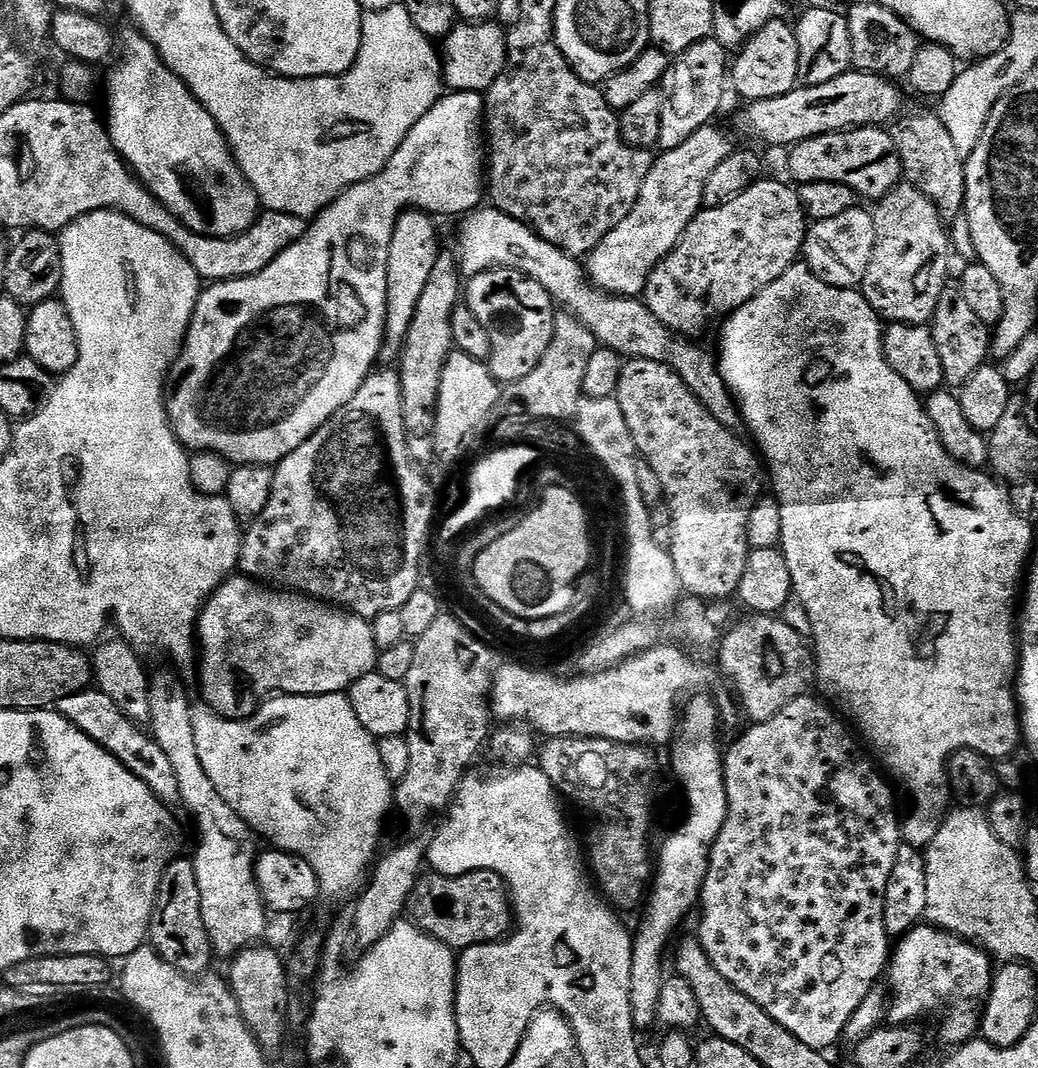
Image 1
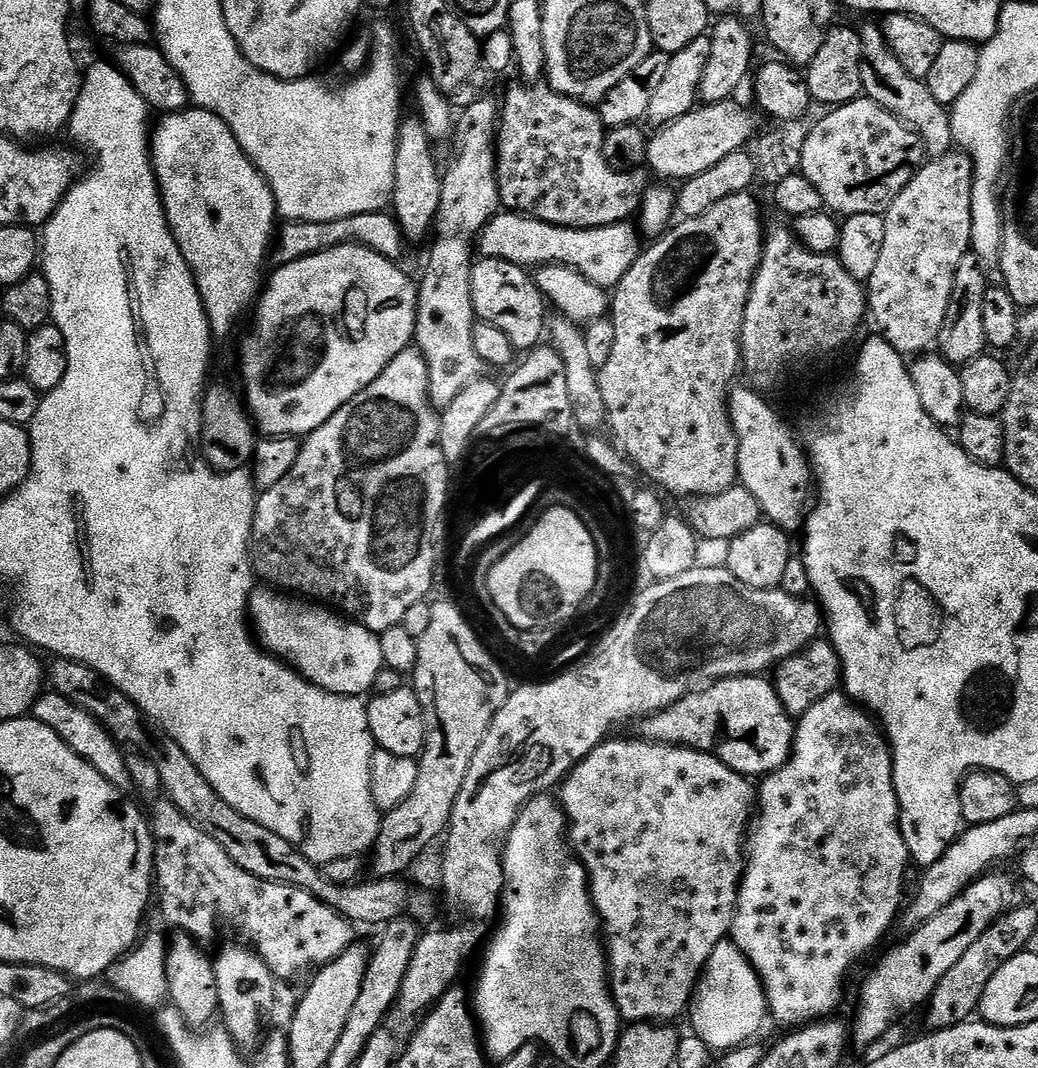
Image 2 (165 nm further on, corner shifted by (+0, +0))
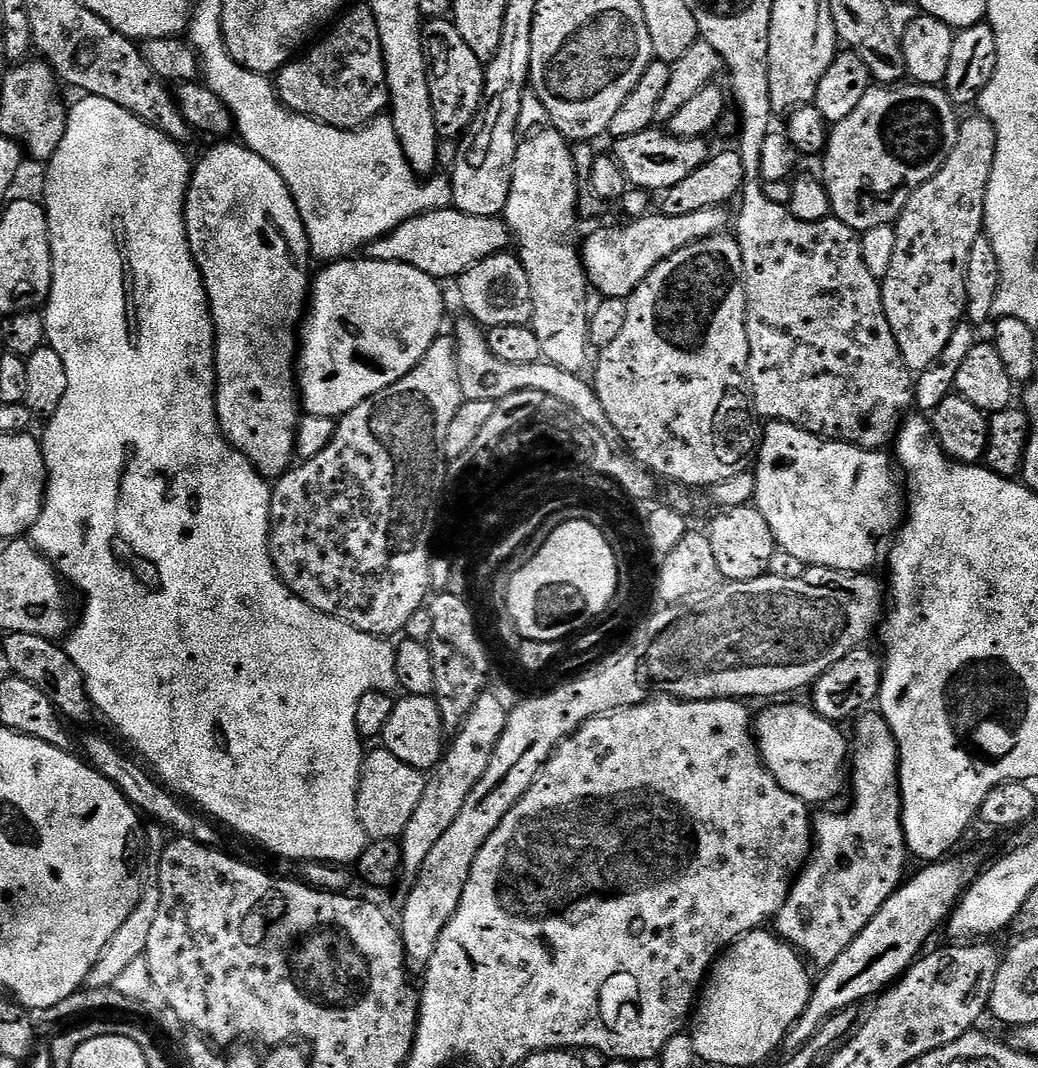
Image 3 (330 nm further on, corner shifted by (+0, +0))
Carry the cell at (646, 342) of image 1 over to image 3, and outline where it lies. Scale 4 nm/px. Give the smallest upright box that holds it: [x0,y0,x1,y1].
[754,420,902,574]

